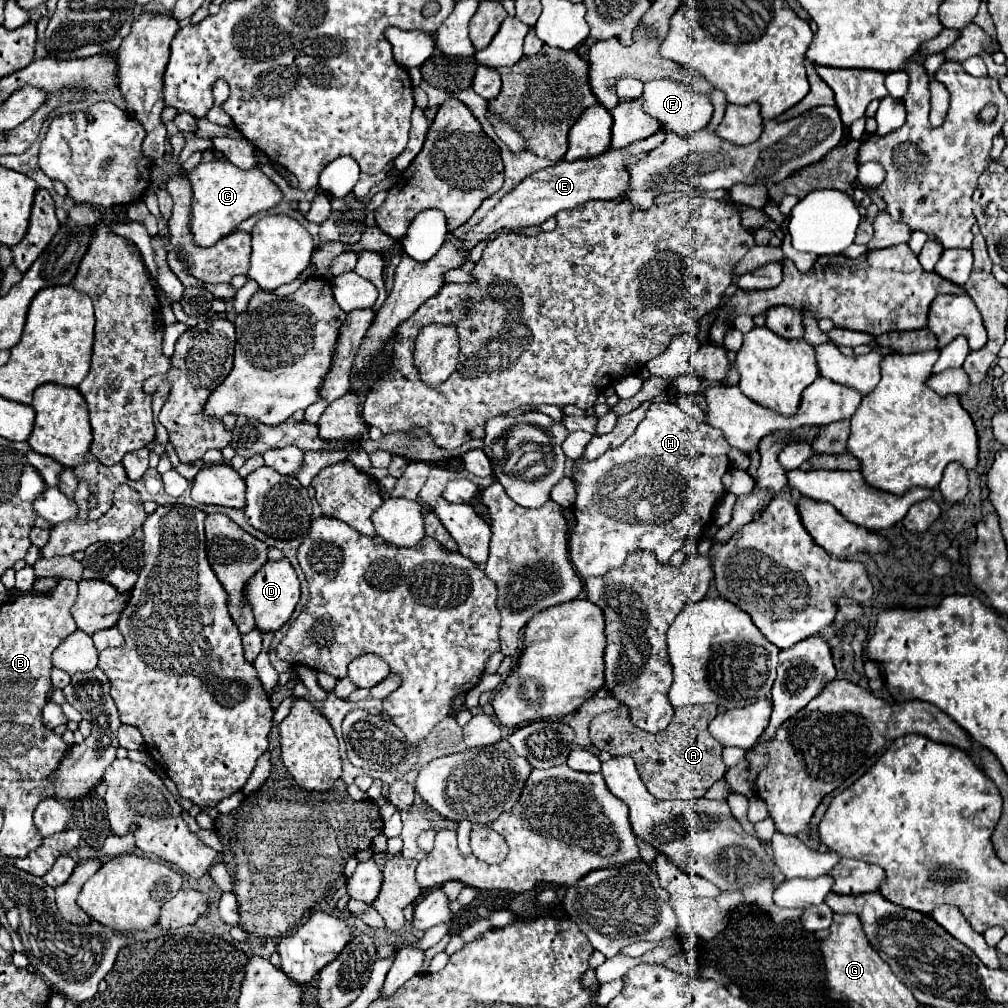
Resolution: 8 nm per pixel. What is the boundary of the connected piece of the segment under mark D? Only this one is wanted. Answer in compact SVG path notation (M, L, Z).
M286 558L276 562L268 560L244 588L246 588L246 604L250 604L256 628L260 632L276 632L280 626L284 626L300 600L300 582Z

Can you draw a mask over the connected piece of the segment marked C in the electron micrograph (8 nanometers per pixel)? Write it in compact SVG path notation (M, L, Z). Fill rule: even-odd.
M160 158L152 162L152 182L166 184L170 176L186 178L192 186L192 212L190 212L190 232L194 236L194 244L198 246L212 246L222 236L230 234L240 222L244 222L248 216L258 214L262 210L268 210L276 206L282 198L278 186L268 180L258 168L252 170L240 170L228 160L212 160L202 162L194 170L186 170L180 164L174 164L172 160Z

